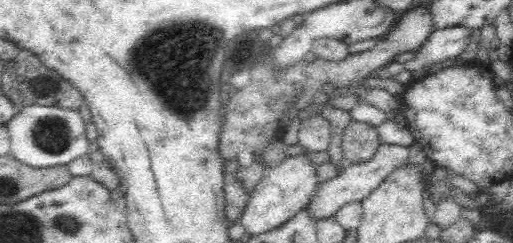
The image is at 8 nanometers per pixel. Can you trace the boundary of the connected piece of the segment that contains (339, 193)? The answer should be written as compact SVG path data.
M381 143L376 149L375 155L367 161L351 164L338 172L336 177L327 179L318 185L314 194L309 198L304 210L312 217L313 221L321 221L325 217L331 217L340 207L354 201L361 202L373 188L376 188L384 177L397 166L409 162L409 147Z

